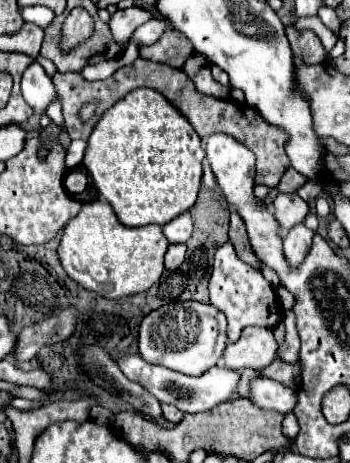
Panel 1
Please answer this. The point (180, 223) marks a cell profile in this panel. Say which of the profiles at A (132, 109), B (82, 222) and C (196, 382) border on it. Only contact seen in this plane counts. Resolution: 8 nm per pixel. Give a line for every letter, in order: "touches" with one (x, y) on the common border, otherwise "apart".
A: touches (174, 217)
B: touches (167, 238)
C: apart

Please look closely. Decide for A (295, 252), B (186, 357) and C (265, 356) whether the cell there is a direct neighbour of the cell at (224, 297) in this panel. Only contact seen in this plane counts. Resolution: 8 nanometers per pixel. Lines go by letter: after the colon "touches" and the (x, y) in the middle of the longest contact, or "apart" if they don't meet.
A: apart
B: touches (214, 306)
C: touches (251, 326)

